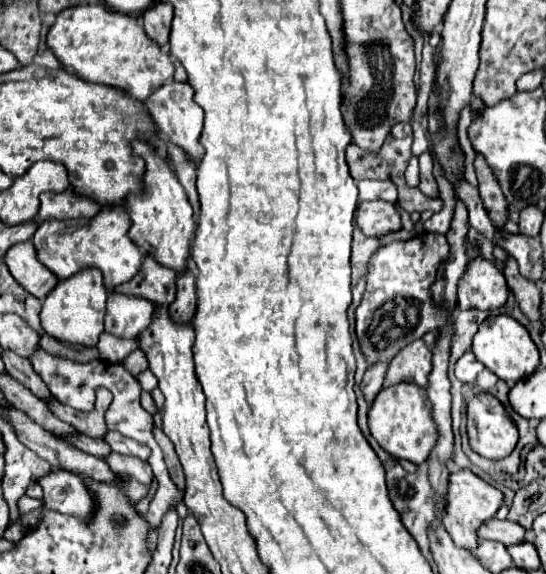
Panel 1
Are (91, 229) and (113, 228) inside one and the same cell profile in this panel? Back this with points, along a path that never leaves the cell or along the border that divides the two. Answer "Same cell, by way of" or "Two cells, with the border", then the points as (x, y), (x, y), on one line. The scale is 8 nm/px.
Same cell, by way of (103, 231)

